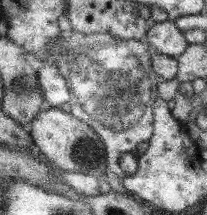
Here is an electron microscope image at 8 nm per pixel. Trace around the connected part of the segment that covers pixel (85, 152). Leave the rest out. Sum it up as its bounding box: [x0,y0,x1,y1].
[28,108,108,179]

